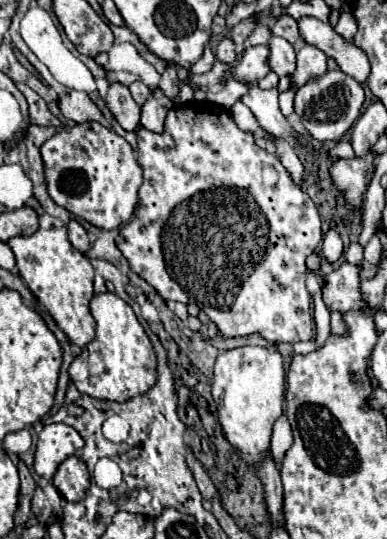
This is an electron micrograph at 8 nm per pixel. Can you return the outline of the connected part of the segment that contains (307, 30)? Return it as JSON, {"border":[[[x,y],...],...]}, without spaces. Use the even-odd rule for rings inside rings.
{"border":[[[316,18],[298,20],[300,36],[306,44],[320,48],[328,58],[334,58],[340,70],[352,76],[356,82],[364,82],[370,74],[368,56],[364,56],[362,48],[356,48],[354,42],[348,42],[344,36],[336,34],[330,24],[324,24]]]}

